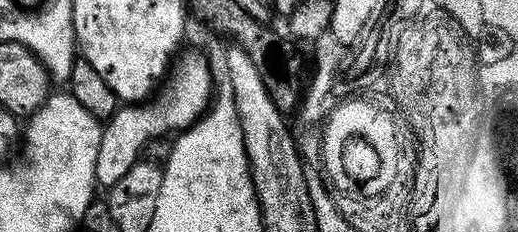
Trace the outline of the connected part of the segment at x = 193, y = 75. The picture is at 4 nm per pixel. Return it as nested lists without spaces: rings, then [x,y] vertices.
[[[186,49],[172,67],[171,73],[164,79],[163,85],[156,91],[157,102],[149,100],[144,104],[122,105],[113,113],[112,118],[104,123],[99,156],[95,160],[97,186],[108,188],[123,180],[125,173],[142,157],[141,149],[152,138],[157,138],[168,130],[180,132],[189,129],[209,109],[212,96],[213,84],[208,60],[200,50]]]

